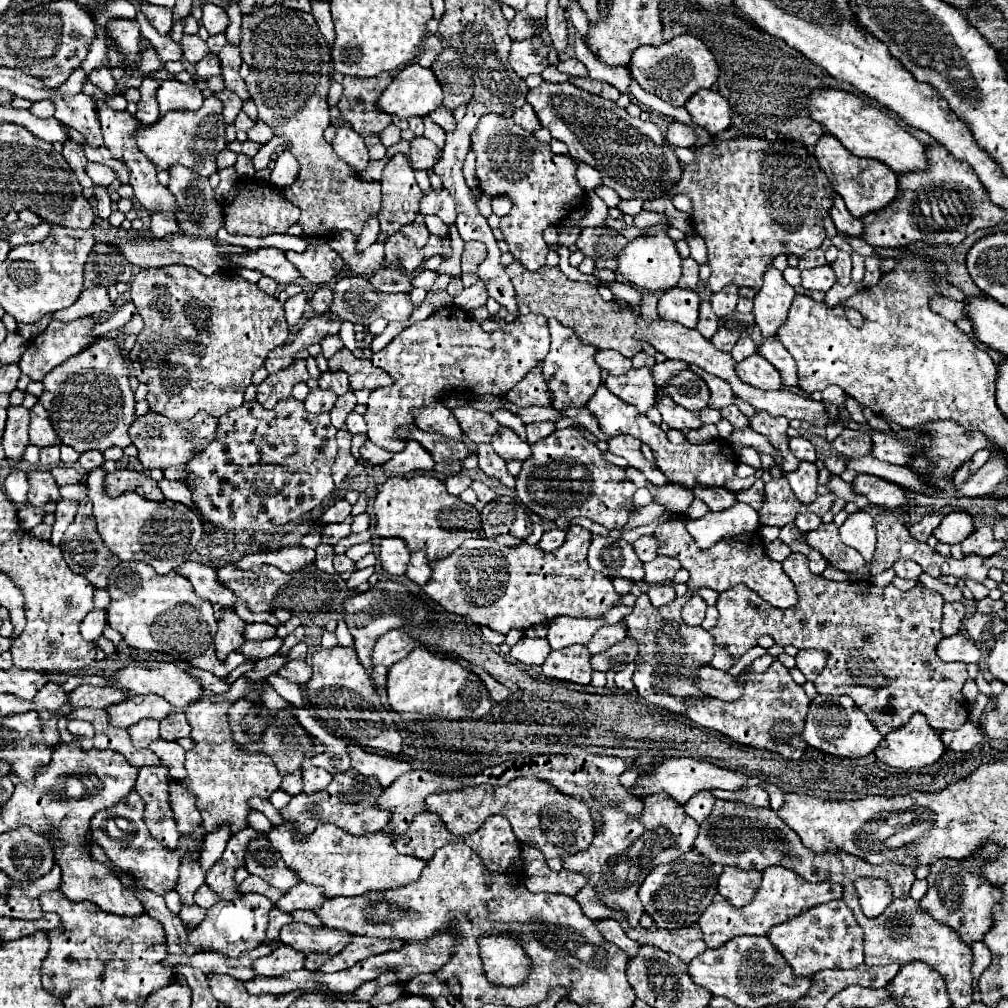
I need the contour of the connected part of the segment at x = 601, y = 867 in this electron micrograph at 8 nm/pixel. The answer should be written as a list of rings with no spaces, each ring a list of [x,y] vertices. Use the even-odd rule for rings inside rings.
[[[652,794],[644,798],[644,814],[640,818],[628,818],[616,806],[608,804],[602,808],[604,822],[596,830],[594,842],[588,850],[576,852],[562,858],[564,870],[586,874],[588,884],[596,890],[600,902],[612,910],[624,912],[630,926],[638,926],[642,906],[638,900],[640,882],[664,862],[674,862],[688,850],[692,850],[694,838],[698,836],[698,822],[684,814],[682,806],[668,794]]]

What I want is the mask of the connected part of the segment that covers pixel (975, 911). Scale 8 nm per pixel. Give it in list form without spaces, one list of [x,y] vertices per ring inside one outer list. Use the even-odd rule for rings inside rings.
[[[938,860],[930,868],[928,876],[928,892],[920,900],[920,908],[936,922],[950,926],[956,930],[960,940],[972,948],[974,942],[982,940],[984,934],[992,926],[992,908],[1002,898],[1002,892],[996,886],[990,886],[982,876],[976,876],[972,872],[966,872],[960,860]]]

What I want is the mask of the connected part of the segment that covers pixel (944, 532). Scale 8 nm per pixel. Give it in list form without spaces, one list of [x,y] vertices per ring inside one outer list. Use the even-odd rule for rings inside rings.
[[[950,512],[942,518],[940,526],[934,530],[936,540],[946,542],[946,544],[958,544],[964,538],[968,538],[968,534],[972,534],[974,524],[972,524],[972,516],[968,512]]]

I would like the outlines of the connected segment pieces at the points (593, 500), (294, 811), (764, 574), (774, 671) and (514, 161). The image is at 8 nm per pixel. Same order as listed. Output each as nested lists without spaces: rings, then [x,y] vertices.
[[[576,428],[556,430],[532,444],[532,458],[522,462],[522,470],[516,476],[518,500],[540,518],[558,520],[560,516],[588,516],[608,530],[626,526],[628,516],[634,510],[634,492],[636,486],[628,480],[626,472],[604,460],[598,446],[588,442]]]
[[[348,770],[344,774],[336,774],[328,788],[320,790],[320,794],[304,794],[300,792],[294,796],[282,810],[282,824],[294,824],[296,836],[304,838],[304,834],[312,834],[318,824],[336,824],[344,832],[352,836],[368,834],[368,832],[380,832],[388,824],[388,812],[378,810],[376,798],[382,794],[382,786],[376,780],[364,780],[354,770]]]
[[[674,514],[668,522],[662,522],[656,528],[656,540],[660,540],[660,554],[680,560],[682,568],[690,572],[690,580],[686,582],[690,592],[696,588],[712,588],[716,592],[724,592],[734,584],[746,584],[752,588],[760,598],[764,598],[774,608],[792,608],[798,602],[796,586],[784,574],[782,566],[770,558],[766,558],[764,542],[756,532],[750,534],[736,534],[718,540],[714,546],[702,550],[698,548],[696,540],[684,528],[684,516]]]
[[[774,660],[766,672],[748,674],[748,678],[744,678],[744,694],[738,700],[722,702],[690,698],[684,716],[702,728],[710,728],[732,738],[736,744],[770,750],[788,760],[798,760],[806,750],[800,736],[804,732],[808,706],[810,698],[806,696],[804,688],[792,680],[788,668]]]
[[[484,114],[480,118],[472,132],[472,150],[476,154],[480,190],[490,196],[506,194],[514,202],[510,214],[500,220],[508,252],[528,270],[542,268],[548,254],[542,230],[558,224],[558,220],[566,218],[584,200],[582,186],[576,178],[576,160],[568,154],[554,154],[548,144],[538,142],[534,134],[500,114]]]

